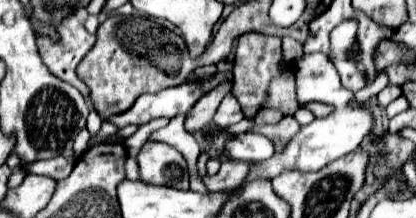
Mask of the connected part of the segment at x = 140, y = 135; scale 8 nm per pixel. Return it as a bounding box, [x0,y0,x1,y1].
[125,117,169,157]

